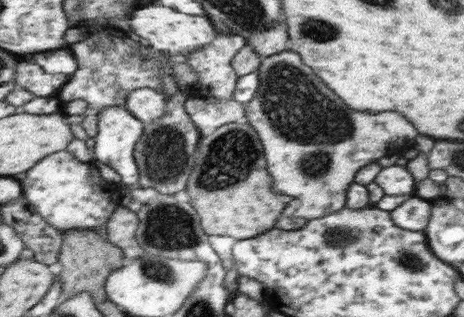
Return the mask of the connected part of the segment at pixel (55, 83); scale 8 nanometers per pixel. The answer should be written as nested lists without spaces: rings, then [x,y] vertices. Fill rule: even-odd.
[[[23,61],[17,67],[19,85],[31,89],[39,97],[51,97],[51,95],[59,93],[67,85],[69,79],[71,79],[71,76],[63,75],[63,73],[61,75],[47,73],[36,61],[33,61],[33,63]]]

